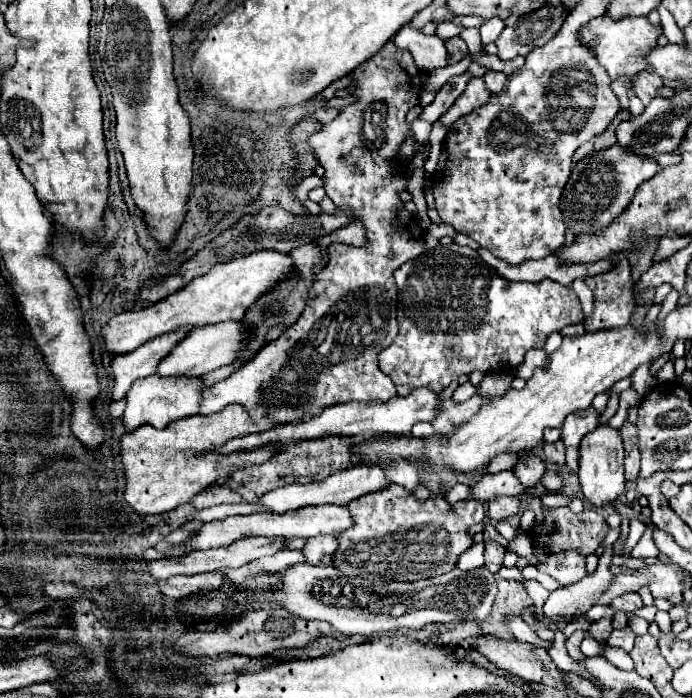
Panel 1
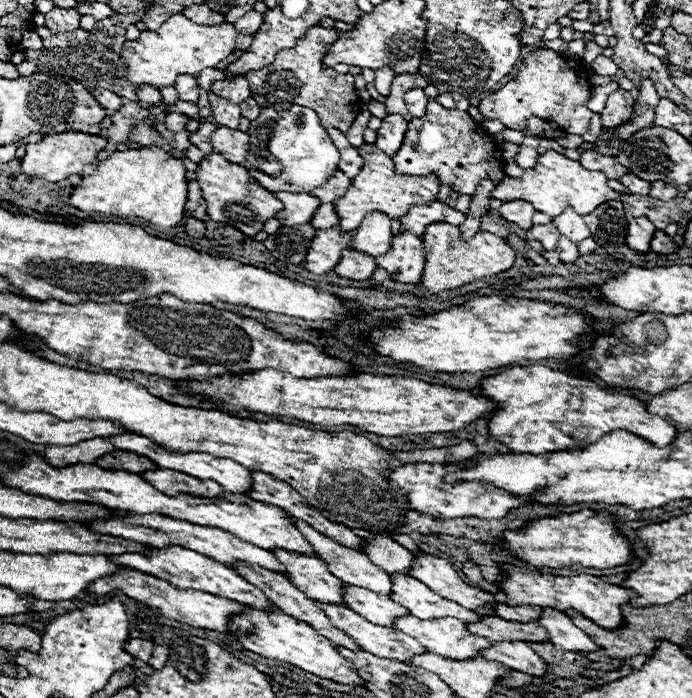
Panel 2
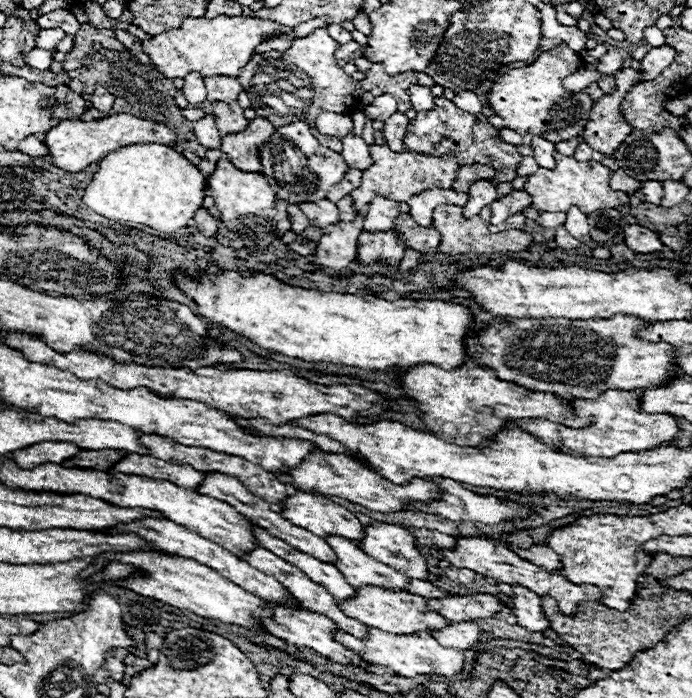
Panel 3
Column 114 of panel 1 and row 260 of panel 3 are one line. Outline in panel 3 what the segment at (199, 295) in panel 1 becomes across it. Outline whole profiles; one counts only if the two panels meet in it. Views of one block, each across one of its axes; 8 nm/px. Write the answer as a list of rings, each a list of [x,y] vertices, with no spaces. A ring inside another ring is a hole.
[[[360,216],[352,222],[336,222],[334,226],[324,228],[322,238],[316,248],[316,262],[320,266],[328,266],[334,270],[342,270],[356,260],[358,252],[358,236],[362,234]]]

